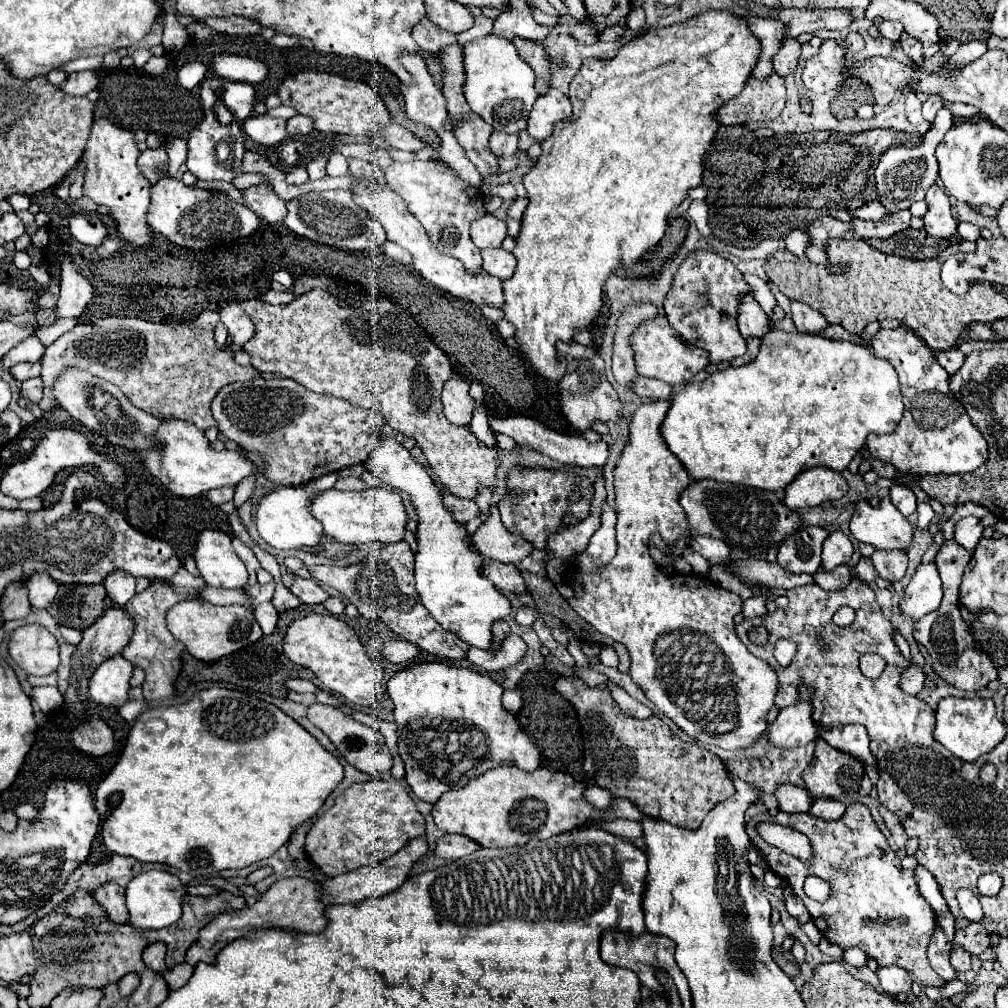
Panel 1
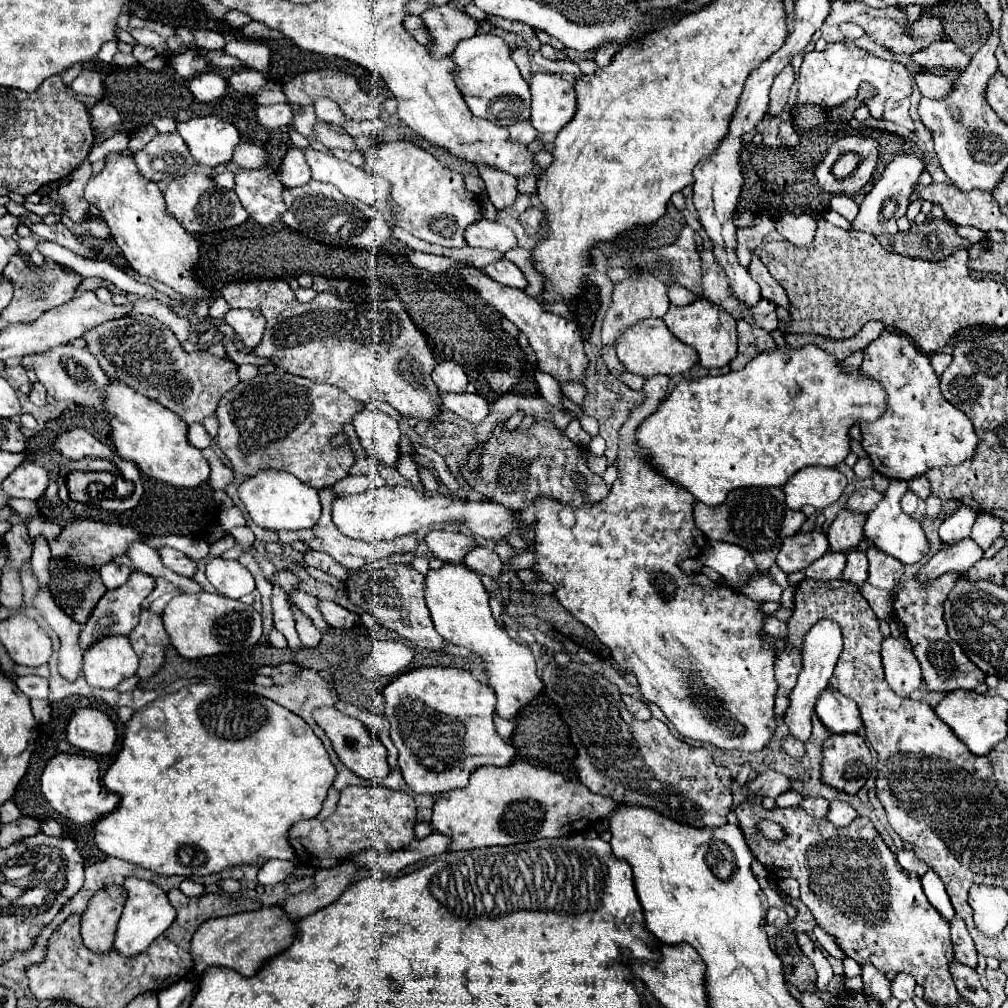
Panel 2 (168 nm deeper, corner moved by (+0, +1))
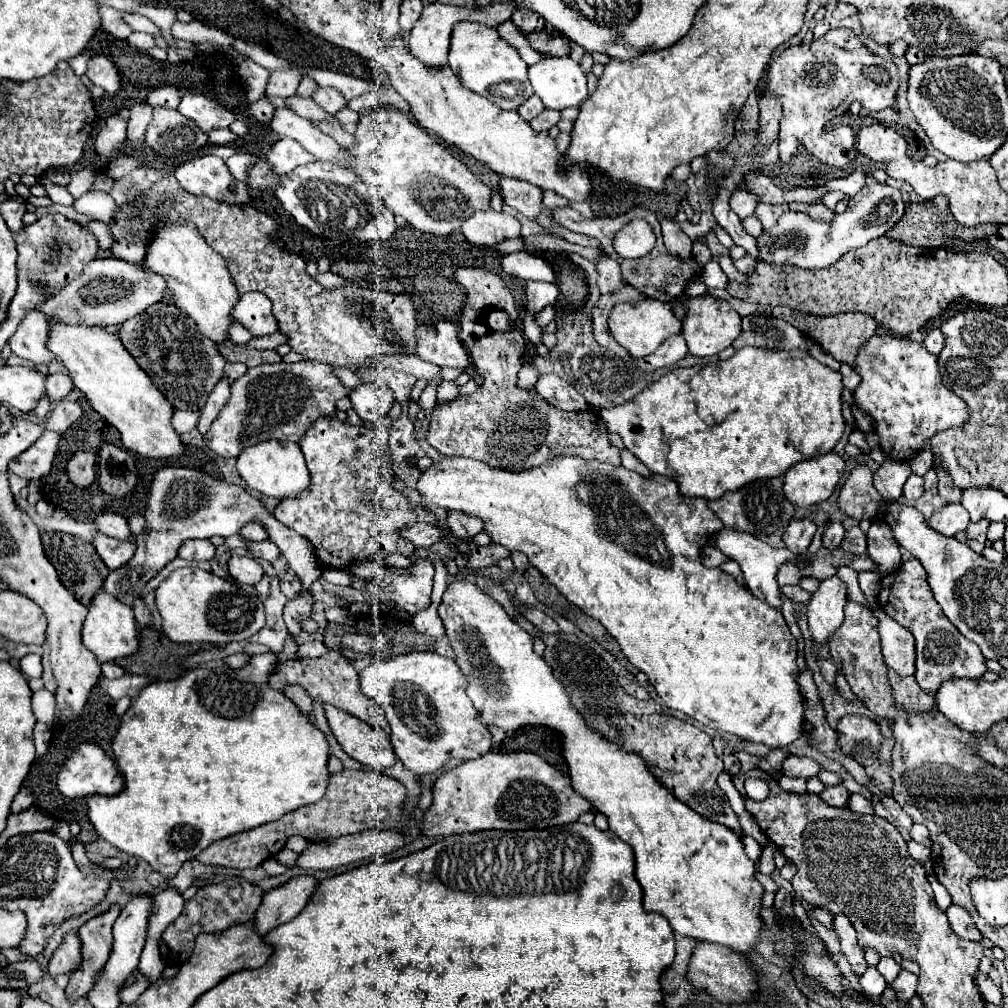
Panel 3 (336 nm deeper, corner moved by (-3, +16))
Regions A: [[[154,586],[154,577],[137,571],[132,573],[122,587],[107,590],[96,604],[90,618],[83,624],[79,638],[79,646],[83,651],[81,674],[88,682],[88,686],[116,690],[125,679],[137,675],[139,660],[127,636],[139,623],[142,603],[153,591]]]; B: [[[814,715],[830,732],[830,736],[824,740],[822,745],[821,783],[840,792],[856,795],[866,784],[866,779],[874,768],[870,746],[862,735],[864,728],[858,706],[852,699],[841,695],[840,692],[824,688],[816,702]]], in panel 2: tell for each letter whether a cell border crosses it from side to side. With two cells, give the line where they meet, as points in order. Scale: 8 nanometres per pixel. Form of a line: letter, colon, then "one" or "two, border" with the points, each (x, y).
A: two, border (126, 636), (112, 634), (95, 642), (83, 652)
B: two, border (861, 733), (845, 733), (830, 734)

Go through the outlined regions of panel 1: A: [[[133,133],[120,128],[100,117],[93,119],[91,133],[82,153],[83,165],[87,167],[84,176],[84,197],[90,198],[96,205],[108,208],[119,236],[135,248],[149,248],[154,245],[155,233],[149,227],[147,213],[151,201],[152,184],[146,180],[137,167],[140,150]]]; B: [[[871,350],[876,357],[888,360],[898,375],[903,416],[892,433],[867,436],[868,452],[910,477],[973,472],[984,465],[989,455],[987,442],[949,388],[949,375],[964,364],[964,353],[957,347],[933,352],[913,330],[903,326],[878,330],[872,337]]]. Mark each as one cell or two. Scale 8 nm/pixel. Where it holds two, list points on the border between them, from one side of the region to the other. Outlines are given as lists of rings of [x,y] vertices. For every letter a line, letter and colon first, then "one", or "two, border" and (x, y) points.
A: one
B: two, border (935, 352), (934, 356), (937, 363), (949, 374)

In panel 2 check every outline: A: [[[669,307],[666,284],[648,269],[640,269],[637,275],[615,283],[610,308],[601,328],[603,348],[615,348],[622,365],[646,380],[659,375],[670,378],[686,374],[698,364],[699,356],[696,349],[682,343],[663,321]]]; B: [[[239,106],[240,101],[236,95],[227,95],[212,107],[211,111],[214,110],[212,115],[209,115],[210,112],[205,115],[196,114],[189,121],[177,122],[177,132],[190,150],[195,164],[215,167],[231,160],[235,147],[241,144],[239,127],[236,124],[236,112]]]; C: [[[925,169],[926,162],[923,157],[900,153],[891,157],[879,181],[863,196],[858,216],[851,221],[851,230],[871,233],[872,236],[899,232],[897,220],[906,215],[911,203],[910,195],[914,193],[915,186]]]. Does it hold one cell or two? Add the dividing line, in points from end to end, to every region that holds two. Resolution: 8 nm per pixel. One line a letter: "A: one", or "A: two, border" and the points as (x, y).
A: two, border (662, 318), (644, 318), (632, 324), (619, 337), (615, 347)
B: one
C: one

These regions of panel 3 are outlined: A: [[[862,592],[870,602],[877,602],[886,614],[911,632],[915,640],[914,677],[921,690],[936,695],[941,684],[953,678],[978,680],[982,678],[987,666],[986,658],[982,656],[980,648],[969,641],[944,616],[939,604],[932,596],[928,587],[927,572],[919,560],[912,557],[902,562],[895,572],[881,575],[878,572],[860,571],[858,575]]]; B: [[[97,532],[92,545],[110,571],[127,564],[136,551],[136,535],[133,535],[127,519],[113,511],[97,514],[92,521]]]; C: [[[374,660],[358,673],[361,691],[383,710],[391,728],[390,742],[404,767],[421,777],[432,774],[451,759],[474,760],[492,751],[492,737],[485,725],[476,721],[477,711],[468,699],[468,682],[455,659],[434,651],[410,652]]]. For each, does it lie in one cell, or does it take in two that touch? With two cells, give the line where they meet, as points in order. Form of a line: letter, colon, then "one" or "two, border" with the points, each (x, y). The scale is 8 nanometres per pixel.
A: two, border (882, 575), (876, 595), (877, 601)
B: two, border (97, 531), (113, 537), (134, 540)
C: one

